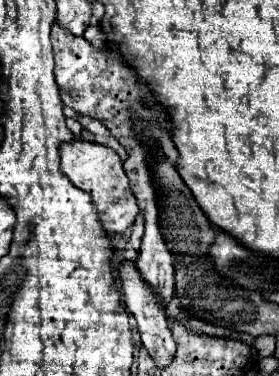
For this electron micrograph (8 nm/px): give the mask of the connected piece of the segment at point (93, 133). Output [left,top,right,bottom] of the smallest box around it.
[79,116,127,160]

